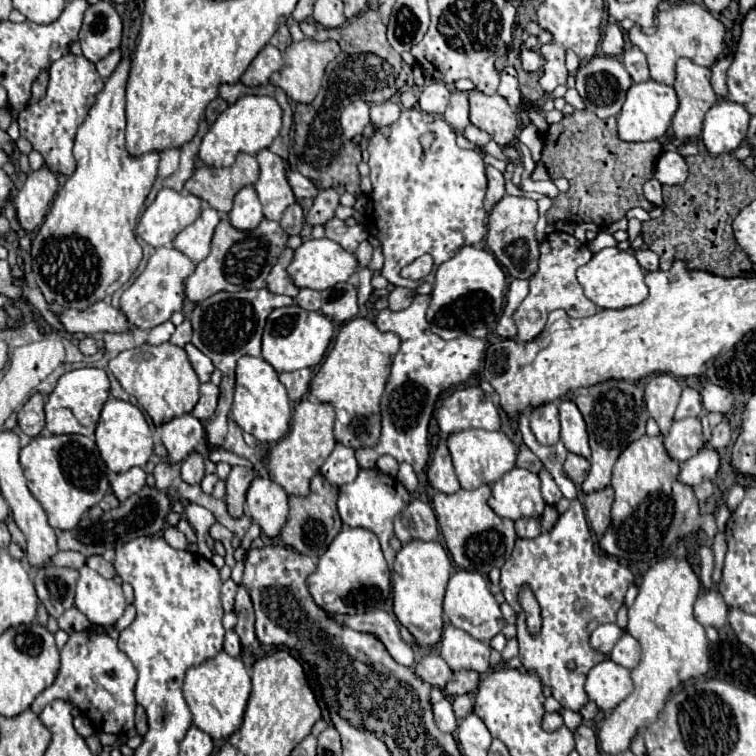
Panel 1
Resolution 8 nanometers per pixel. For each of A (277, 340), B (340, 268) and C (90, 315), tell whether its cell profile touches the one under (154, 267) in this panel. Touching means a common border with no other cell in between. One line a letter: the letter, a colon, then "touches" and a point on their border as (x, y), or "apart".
A: apart
B: apart
C: touches (125, 317)

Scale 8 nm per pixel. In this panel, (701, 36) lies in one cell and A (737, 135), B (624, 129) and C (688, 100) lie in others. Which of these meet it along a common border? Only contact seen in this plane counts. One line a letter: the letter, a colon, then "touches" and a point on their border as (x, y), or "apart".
A: apart
B: touches (661, 82)
C: touches (690, 60)

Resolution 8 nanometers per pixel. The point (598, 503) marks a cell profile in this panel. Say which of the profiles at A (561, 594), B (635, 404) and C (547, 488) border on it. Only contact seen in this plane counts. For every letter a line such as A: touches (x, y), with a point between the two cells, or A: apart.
A: touches (587, 520)
B: touches (596, 491)
C: apart

